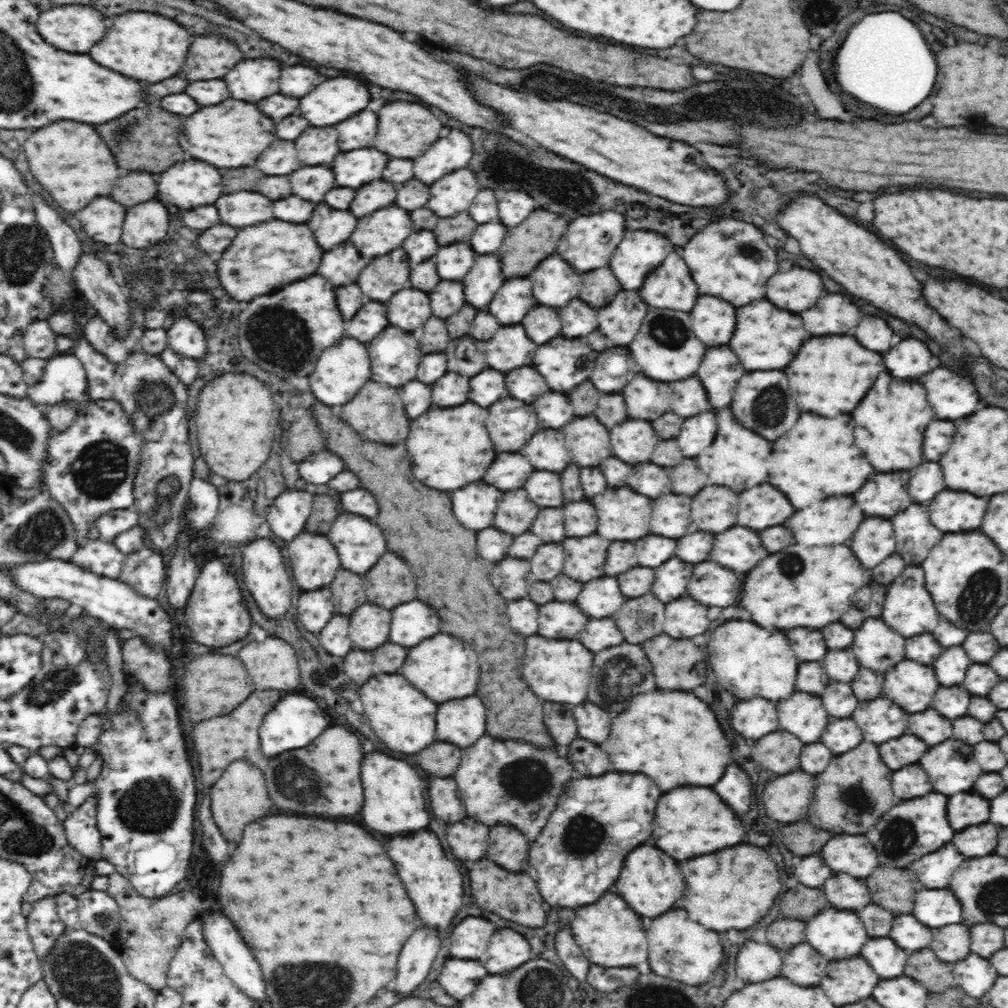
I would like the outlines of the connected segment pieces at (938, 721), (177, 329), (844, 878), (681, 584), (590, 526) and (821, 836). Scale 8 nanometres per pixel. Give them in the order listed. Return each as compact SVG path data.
M928 708L920 714L910 716L906 734L908 732L916 734L920 740L934 746L934 744L940 744L940 742L944 742L946 738L952 736L952 722L944 716L940 716L934 708Z
M178 317L167 330L167 346L180 356L198 360L206 352L206 338L202 327L194 320Z
M836 874L824 882L824 894L828 902L838 910L854 910L870 904L870 892L866 884L848 874Z
M670 558L664 566L656 568L656 580L652 584L652 594L664 604L686 594L688 578L692 576L692 566L682 562L680 558Z
M572 502L564 506L564 520L566 520L566 536L568 538L582 538L596 530L598 518L596 508L590 502Z
M806 820L784 826L782 834L784 834L784 842L798 856L808 856L808 854L820 852L822 846L832 838L830 832L818 830L812 824L808 824Z

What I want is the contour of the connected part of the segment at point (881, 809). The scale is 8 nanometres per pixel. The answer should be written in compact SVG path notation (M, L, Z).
M862 742L854 750L842 754L842 756L836 756L828 764L828 768L816 776L816 784L824 784L824 782L838 784L842 788L840 790L842 798L848 802L846 820L832 830L852 830L852 834L864 834L866 830L870 830L870 826L874 826L894 806L890 778L892 778L892 770L888 770L888 766L884 766L884 762L880 760L878 748L870 742Z

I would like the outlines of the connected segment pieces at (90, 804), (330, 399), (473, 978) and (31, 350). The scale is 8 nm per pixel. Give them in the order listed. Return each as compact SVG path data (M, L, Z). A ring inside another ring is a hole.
M90 795L63 820L68 843L88 859L102 859L102 837L96 824L96 797Z
M342 338L340 344L330 346L328 350L324 350L324 354L320 354L316 362L316 370L308 378L313 396L325 405L335 409L339 408L352 400L366 382L371 380L370 364L368 350L362 342L352 340L352 338Z
M450 958L444 966L442 966L442 974L438 978L438 982L442 984L442 988L454 996L456 1000L464 1000L466 996L470 996L476 988L476 984L488 976L486 968L476 962L476 960L456 960Z
M48 320L34 321L25 332L27 357L42 360L55 357L58 354L56 337Z

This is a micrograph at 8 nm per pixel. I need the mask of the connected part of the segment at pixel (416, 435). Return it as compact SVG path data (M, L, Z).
M468 402L456 408L432 408L412 420L410 434L406 438L406 448L412 460L414 476L436 490L456 490L480 480L496 458L492 442L486 440L486 418L486 408Z

